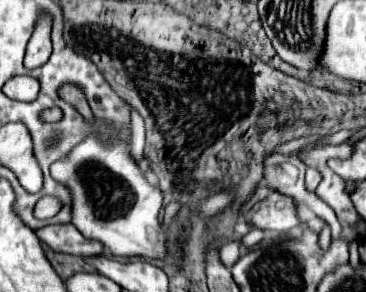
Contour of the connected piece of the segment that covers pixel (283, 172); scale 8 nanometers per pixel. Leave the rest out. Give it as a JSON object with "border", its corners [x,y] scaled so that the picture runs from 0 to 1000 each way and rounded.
{"border":[[[749,527],[727,548],[721,623],[727,623],[727,637],[743,637],[760,658],[770,658],[814,692],[836,692],[858,719],[863,740],[874,740],[896,760],[907,818],[932,818],[934,774],[929,774],[913,719],[891,692],[880,692],[858,658],[836,651],[831,589],[836,589],[836,562],[825,555],[820,527]]]}

